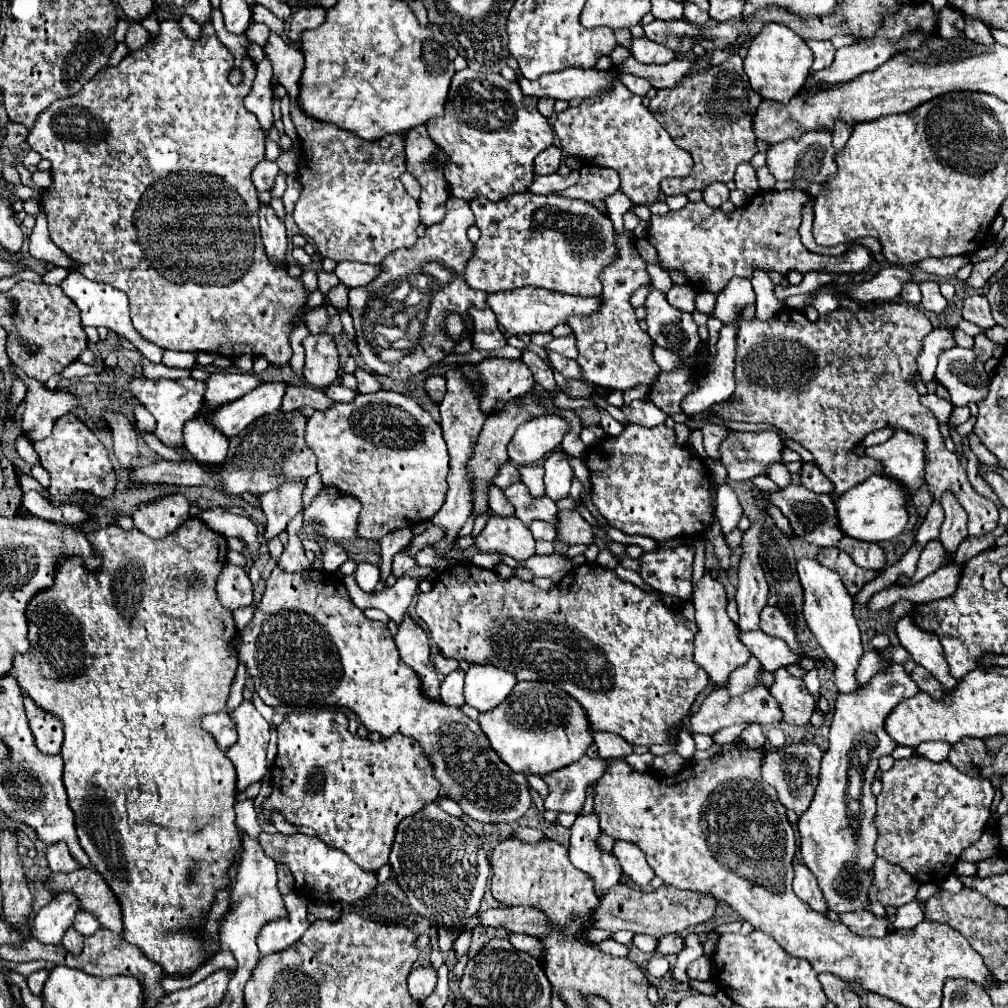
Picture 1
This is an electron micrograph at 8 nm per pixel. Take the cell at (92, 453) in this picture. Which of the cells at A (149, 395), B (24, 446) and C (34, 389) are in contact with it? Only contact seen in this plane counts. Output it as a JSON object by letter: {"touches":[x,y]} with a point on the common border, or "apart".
{"A":"apart","B":{"touches":[35,452]},"C":{"touches":[52,428]}}

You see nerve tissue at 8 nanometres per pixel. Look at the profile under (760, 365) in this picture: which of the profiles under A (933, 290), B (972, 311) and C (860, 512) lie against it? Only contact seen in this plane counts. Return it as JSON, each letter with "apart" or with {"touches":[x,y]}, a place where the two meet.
{"A":{"touches":[923,309]},"B":"apart","C":{"touches":[857,483]}}

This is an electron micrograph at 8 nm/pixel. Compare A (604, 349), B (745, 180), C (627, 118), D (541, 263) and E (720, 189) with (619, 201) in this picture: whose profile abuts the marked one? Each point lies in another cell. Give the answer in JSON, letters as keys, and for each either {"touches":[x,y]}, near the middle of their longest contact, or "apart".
{"A":{"touches":[627,236]},"B":"apart","C":{"touches":[627,196]},"D":{"touches":[612,222]},"E":"apart"}

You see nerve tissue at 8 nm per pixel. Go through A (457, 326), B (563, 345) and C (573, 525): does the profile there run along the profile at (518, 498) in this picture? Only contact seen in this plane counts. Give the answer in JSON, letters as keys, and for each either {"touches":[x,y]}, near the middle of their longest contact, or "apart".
{"A":"apart","B":"apart","C":{"touches":[558,518]}}

